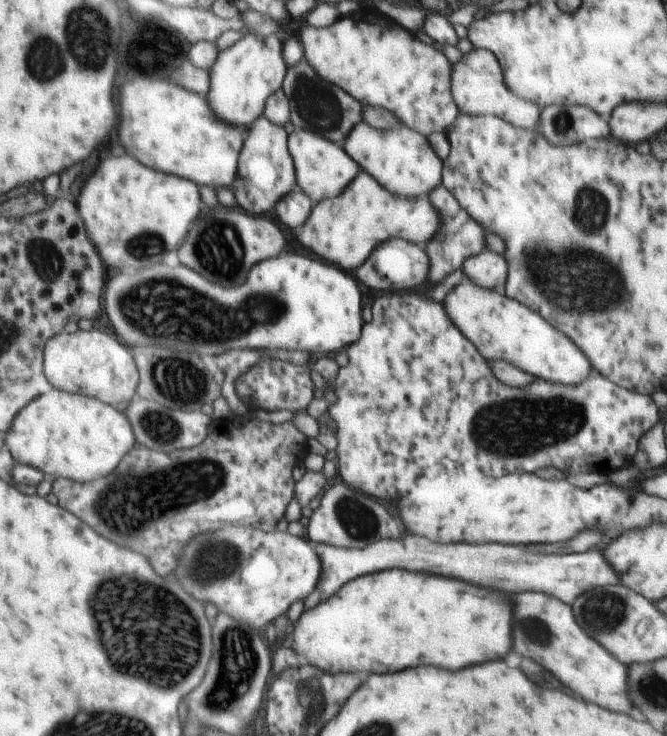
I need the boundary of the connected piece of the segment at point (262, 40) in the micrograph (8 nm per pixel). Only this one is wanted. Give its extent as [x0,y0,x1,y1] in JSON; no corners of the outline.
[204,35,288,127]

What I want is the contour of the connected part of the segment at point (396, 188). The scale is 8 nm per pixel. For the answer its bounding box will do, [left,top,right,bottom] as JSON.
[342,120,442,198]

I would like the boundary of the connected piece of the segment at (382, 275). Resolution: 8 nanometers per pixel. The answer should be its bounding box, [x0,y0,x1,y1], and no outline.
[356,240,428,290]

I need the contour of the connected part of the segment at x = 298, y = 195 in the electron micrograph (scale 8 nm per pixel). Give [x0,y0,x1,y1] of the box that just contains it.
[274,188,313,230]

